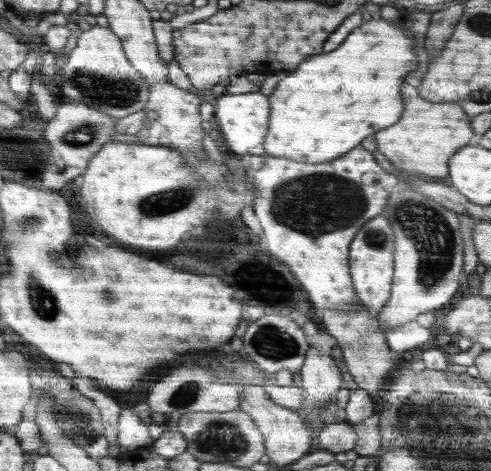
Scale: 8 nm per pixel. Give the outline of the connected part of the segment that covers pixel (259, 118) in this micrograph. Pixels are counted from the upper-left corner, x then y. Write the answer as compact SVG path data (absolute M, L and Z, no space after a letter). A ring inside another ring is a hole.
M260 90L246 94L230 94L218 91L212 99L215 111L214 120L217 122L222 138L226 141L227 149L235 154L264 155L264 142L271 128L271 104L266 95Z

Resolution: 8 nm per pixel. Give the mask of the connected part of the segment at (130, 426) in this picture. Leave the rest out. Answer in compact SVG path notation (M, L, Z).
M121 409L117 424L119 453L131 453L139 447L151 448L153 439L148 434L148 424L140 420L139 415L130 409Z

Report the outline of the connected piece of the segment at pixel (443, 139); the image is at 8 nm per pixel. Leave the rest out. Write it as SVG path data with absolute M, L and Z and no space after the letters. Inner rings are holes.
M404 84L404 96L408 96L408 112L400 124L392 124L384 132L376 132L378 150L396 168L402 168L402 175L426 176L426 178L444 178L449 174L452 155L466 147L475 133L471 118L460 104L452 102L426 102L416 96L416 88Z

